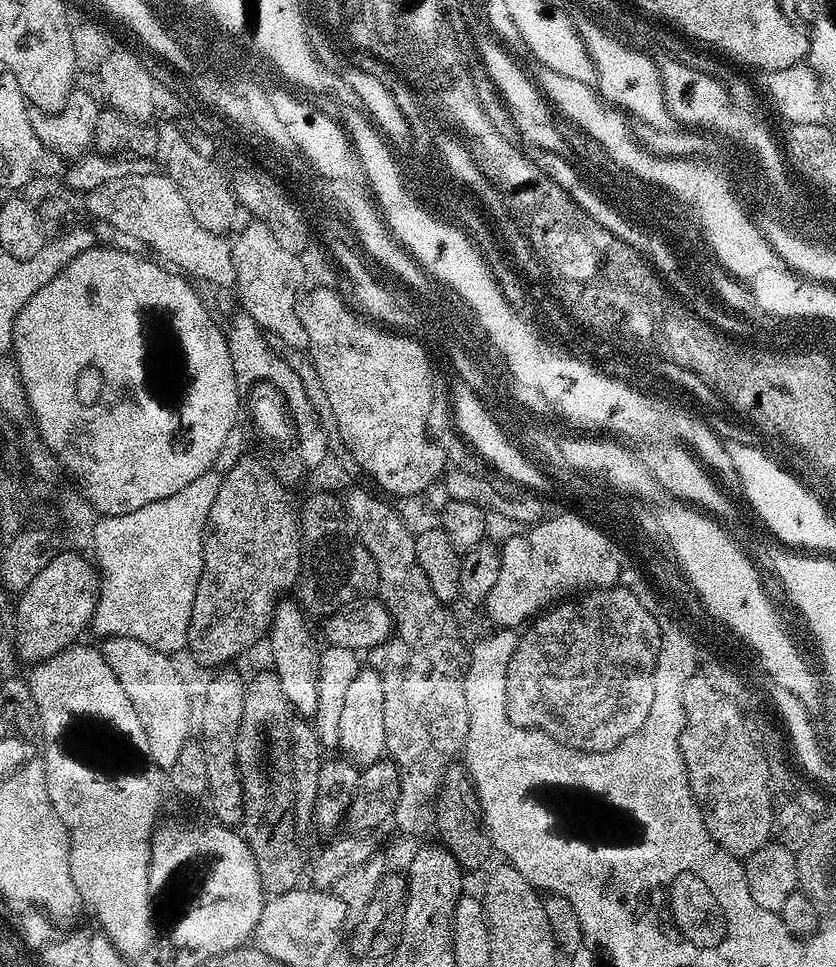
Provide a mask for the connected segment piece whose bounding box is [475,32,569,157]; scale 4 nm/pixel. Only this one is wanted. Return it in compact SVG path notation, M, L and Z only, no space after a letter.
M488 32L477 34L476 52L475 55L482 63L483 75L488 75L489 82L500 91L501 98L508 103L508 112L512 115L513 122L516 123L517 134L520 135L517 137L530 147L540 147L552 154L567 157L569 155L568 144L564 141L559 126L556 125L557 117L544 93L536 87L535 80L526 68L514 60Z

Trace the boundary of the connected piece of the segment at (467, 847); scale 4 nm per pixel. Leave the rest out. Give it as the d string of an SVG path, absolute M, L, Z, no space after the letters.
M453 766L445 774L440 787L440 797L436 803L434 832L435 835L440 835L439 843L448 848L450 854L454 854L454 858L465 870L480 868L494 856L492 838L484 826L484 817L480 814L480 799L467 767Z

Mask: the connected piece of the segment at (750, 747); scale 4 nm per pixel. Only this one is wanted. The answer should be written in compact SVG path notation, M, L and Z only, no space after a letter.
M703 674L691 676L686 682L686 686L682 686L682 706L686 706L686 726L680 735L680 749L682 750L682 758L686 762L686 774L690 778L690 786L694 798L700 803L700 812L704 816L706 822L706 830L710 830L710 834L714 838L714 842L718 842L718 846L722 846L729 854L737 858L747 858L750 854L762 847L763 844L769 843L772 831L772 810L774 807L774 793L769 788L768 768L765 755L761 751L761 745L758 743L757 737L752 737L752 732L748 729L748 724L744 721L744 716L740 713L740 708L733 700L733 697L719 693L706 682Z

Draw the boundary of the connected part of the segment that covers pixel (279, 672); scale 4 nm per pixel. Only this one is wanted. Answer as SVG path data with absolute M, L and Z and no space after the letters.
M281 598L272 615L272 626L266 637L272 643L271 667L288 699L288 707L297 717L315 717L318 710L318 674L320 673L321 641L308 629L309 617L300 606L299 599Z

